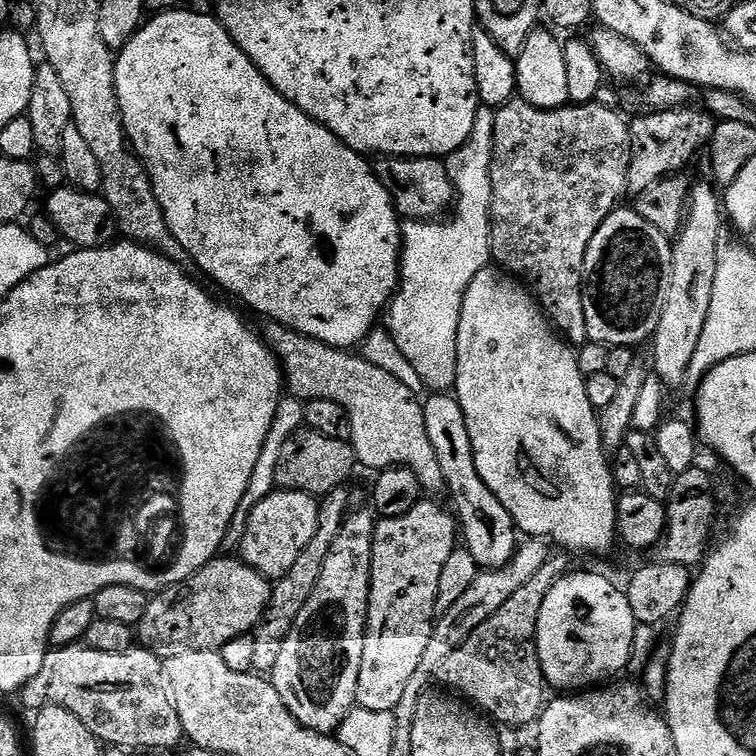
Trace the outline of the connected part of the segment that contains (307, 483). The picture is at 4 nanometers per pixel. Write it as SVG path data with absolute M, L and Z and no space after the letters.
M306 426L286 438L282 450L278 450L276 483L281 489L290 492L305 492L307 496L323 498L334 489L347 485L348 475L357 471L356 451L351 443L338 438L326 438Z

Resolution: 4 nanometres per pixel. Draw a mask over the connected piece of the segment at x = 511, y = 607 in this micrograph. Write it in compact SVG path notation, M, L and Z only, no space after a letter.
M553 555L549 558L546 566L542 566L542 570L538 570L538 574L534 574L534 578L530 578L530 582L526 582L526 586L522 586L522 590L518 590L498 614L482 622L482 626L474 629L470 638L466 638L466 642L442 662L435 679L448 687L445 689L471 702L497 725L513 724L516 728L531 725L543 712L546 703L546 681L536 649L538 614L542 614L546 594L568 571L566 557Z

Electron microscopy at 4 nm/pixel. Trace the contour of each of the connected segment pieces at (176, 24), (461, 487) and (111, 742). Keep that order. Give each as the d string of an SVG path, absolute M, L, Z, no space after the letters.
M181 6L175 10L165 10L159 14L153 15L138 31L134 34L134 38L125 48L119 49L118 55L115 57L116 62L116 93L118 94L118 102L120 103L120 113L122 114L122 122L124 123L125 137L135 155L139 157L145 168L148 170L148 177L152 180L152 185L156 191L158 202L162 206L162 210L166 214L166 222L170 226L170 230L174 234L176 241L184 248L185 253L209 276L212 280L217 280L222 287L228 292L233 292L242 303L248 308L253 308L260 316L268 316L267 318L273 324L281 324L286 326L291 332L299 332L302 336L309 336L323 344L329 344L335 348L343 348L352 350L357 347L365 339L365 336L377 327L376 319L381 319L382 313L391 305L392 297L396 295L396 290L400 282L400 265L402 263L402 236L400 240L400 223L402 217L396 210L396 204L392 201L392 195L386 190L386 186L382 186L382 182L376 177L375 167L371 163L367 164L365 157L348 148L338 137L330 130L326 130L326 126L322 126L316 120L311 120L302 110L298 110L298 106L291 104L285 96L278 94L278 90L274 90L274 86L270 86L263 74L254 66L254 62L250 62L250 58L244 51L236 45L232 40L227 28L215 15L207 16L204 12L187 12L187 7Z
M435 393L424 405L426 432L430 444L437 455L438 466L442 466L442 478L446 492L452 495L456 503L455 515L458 517L458 532L462 537L463 547L474 554L474 562L481 569L501 568L512 560L518 543L518 529L506 507L494 496L490 487L479 477L475 466L473 444L470 442L469 428L466 426L465 415L453 395Z
M83 642L52 648L42 662L42 670L20 689L18 699L31 710L49 706L70 710L104 746L172 748L185 739L182 718L178 718L168 689L164 660L143 646L114 654L94 650Z

